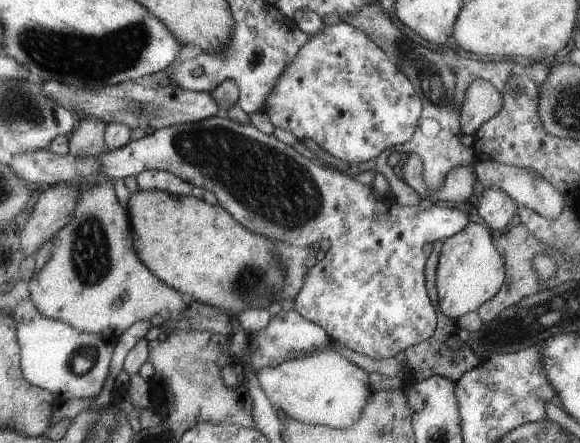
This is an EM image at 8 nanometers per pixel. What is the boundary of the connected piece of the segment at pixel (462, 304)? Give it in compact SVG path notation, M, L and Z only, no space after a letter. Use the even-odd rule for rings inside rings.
M470 222L459 233L443 240L436 268L436 287L442 312L454 320L477 310L488 301L507 280L507 267L500 251L495 250L491 234L480 223Z

